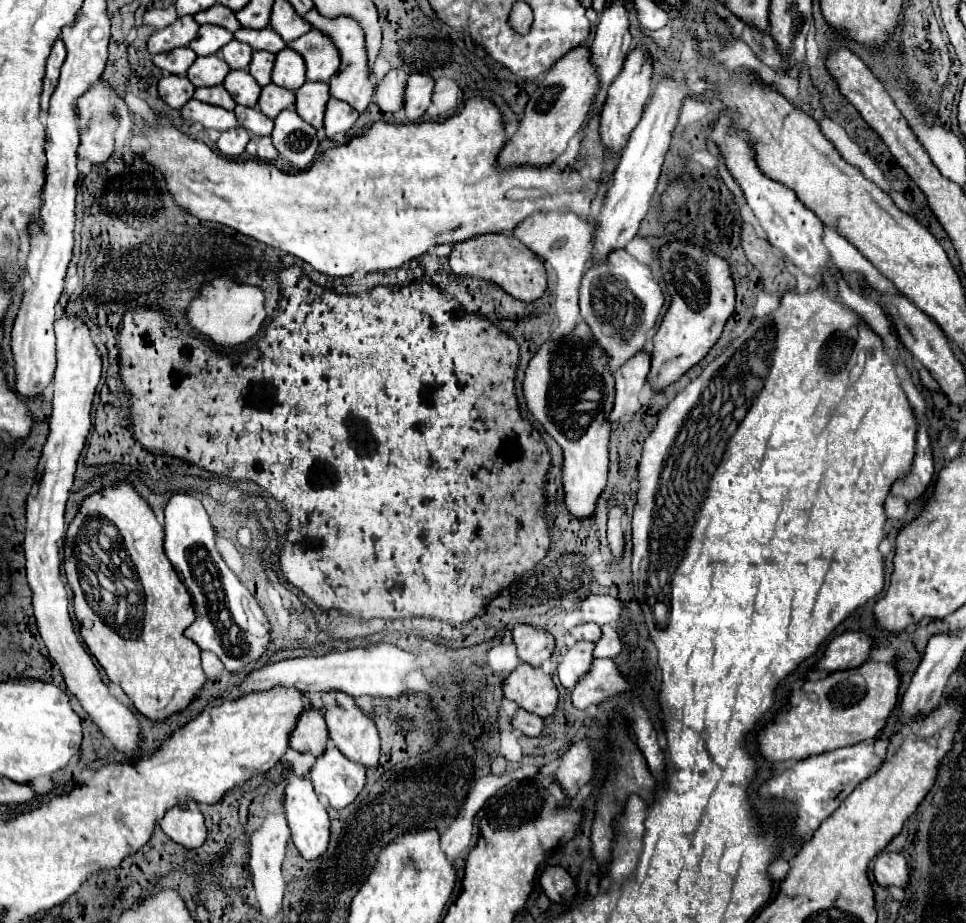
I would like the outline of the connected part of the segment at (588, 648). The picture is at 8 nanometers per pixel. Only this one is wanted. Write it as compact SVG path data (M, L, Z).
M578 642L564 654L562 662L558 664L558 678L566 690L572 690L572 686L576 686L576 682L588 674L594 660L592 646L592 642Z

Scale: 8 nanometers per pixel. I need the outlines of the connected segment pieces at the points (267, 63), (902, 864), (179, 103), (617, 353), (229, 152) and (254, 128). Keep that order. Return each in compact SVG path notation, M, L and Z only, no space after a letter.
M254 52L248 72L256 78L260 86L266 86L272 82L272 68L274 68L274 54L268 52Z
M880 852L874 860L874 878L882 888L906 888L910 884L910 870L906 858L896 852Z
M168 74L158 82L158 94L170 108L182 108L192 98L194 90L194 84L178 74Z
M612 250L608 262L590 266L580 282L580 312L584 322L592 328L594 338L610 356L608 368L616 372L630 356L646 346L646 332L656 324L664 296L660 284L654 280L650 268L630 256L626 250Z
M236 126L228 132L222 132L216 146L224 156L240 156L244 152L248 140L250 140L250 134L246 130L240 130L240 126Z
M236 106L234 114L238 118L238 124L242 128L246 128L252 136L270 136L272 134L272 126L274 120L266 118L264 114L260 114L258 108L248 108L248 106Z

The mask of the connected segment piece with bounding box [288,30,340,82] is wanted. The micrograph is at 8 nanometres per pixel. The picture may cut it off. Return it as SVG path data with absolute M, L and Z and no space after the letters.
M310 30L298 40L288 42L288 46L302 54L306 62L306 78L312 82L328 82L340 66L336 46L332 46L332 42L328 42L328 38L324 38L318 30Z

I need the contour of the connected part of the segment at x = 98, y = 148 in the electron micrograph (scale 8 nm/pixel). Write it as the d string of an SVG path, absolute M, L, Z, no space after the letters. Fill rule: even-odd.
M98 84L76 100L76 122L80 133L78 158L86 158L92 164L106 162L110 158L108 150L114 148L114 130L120 122L116 114L112 114L112 96L114 92L108 84Z

